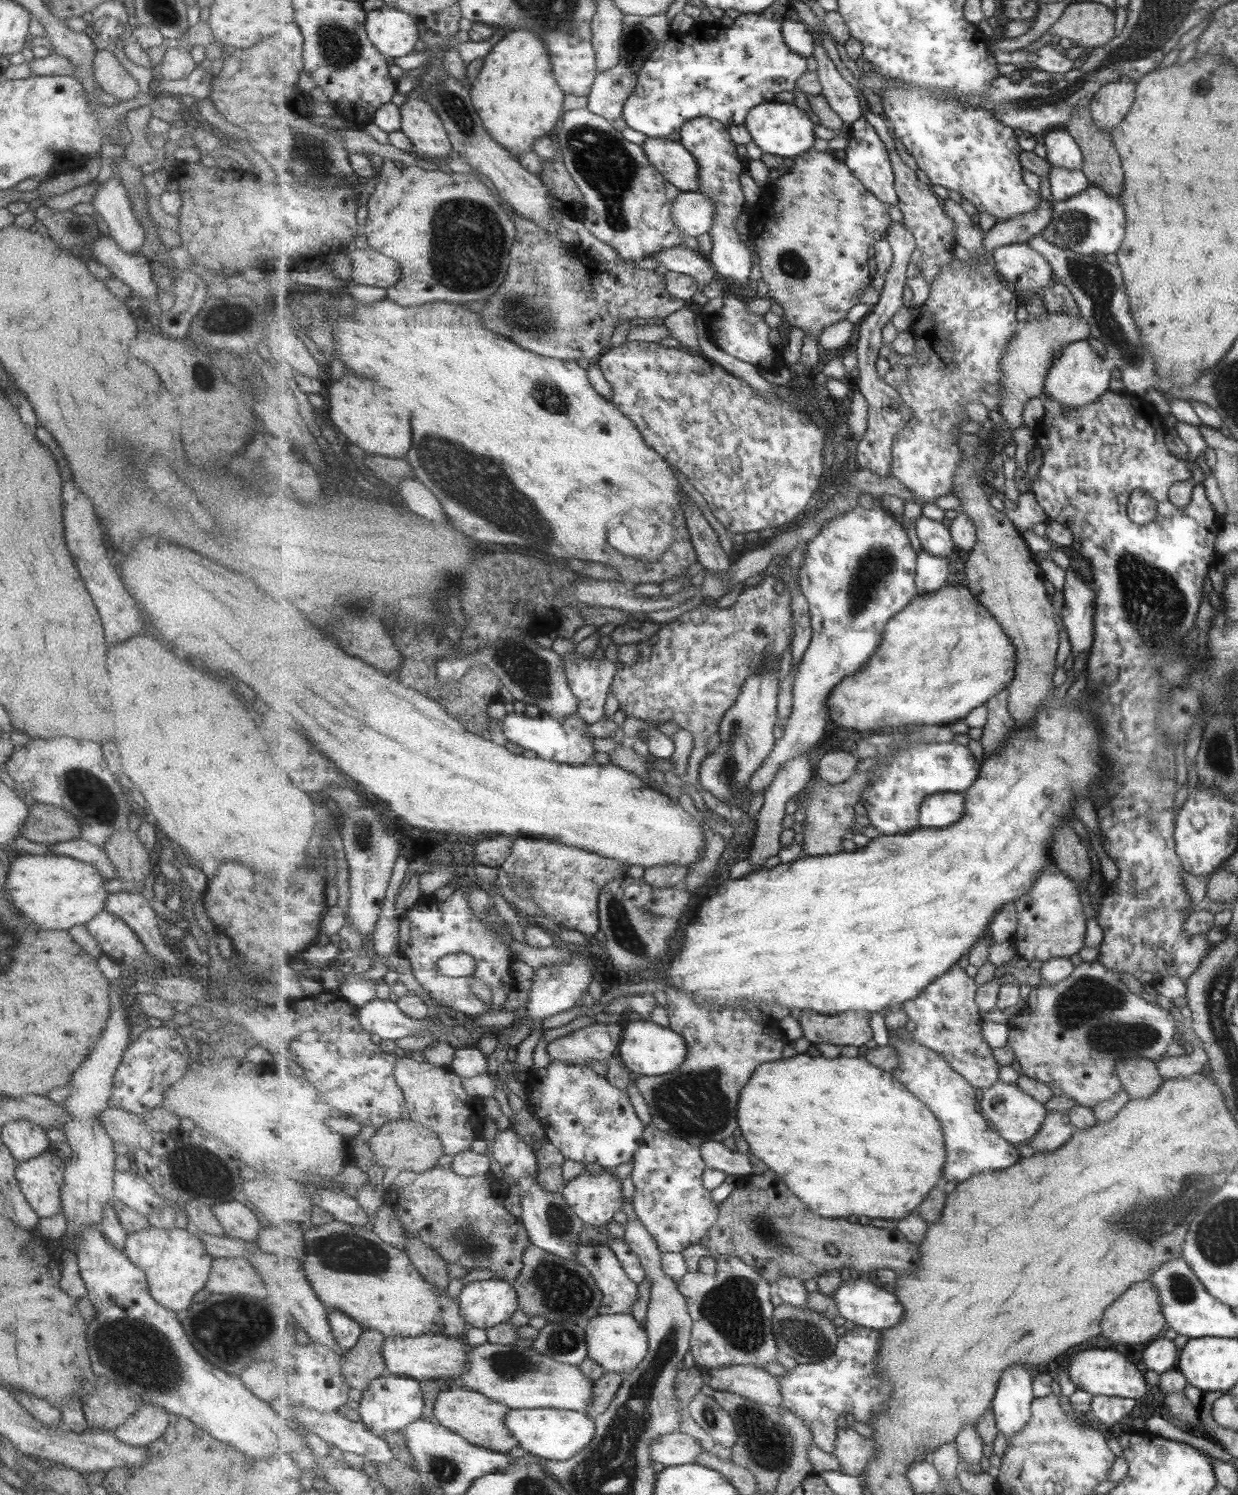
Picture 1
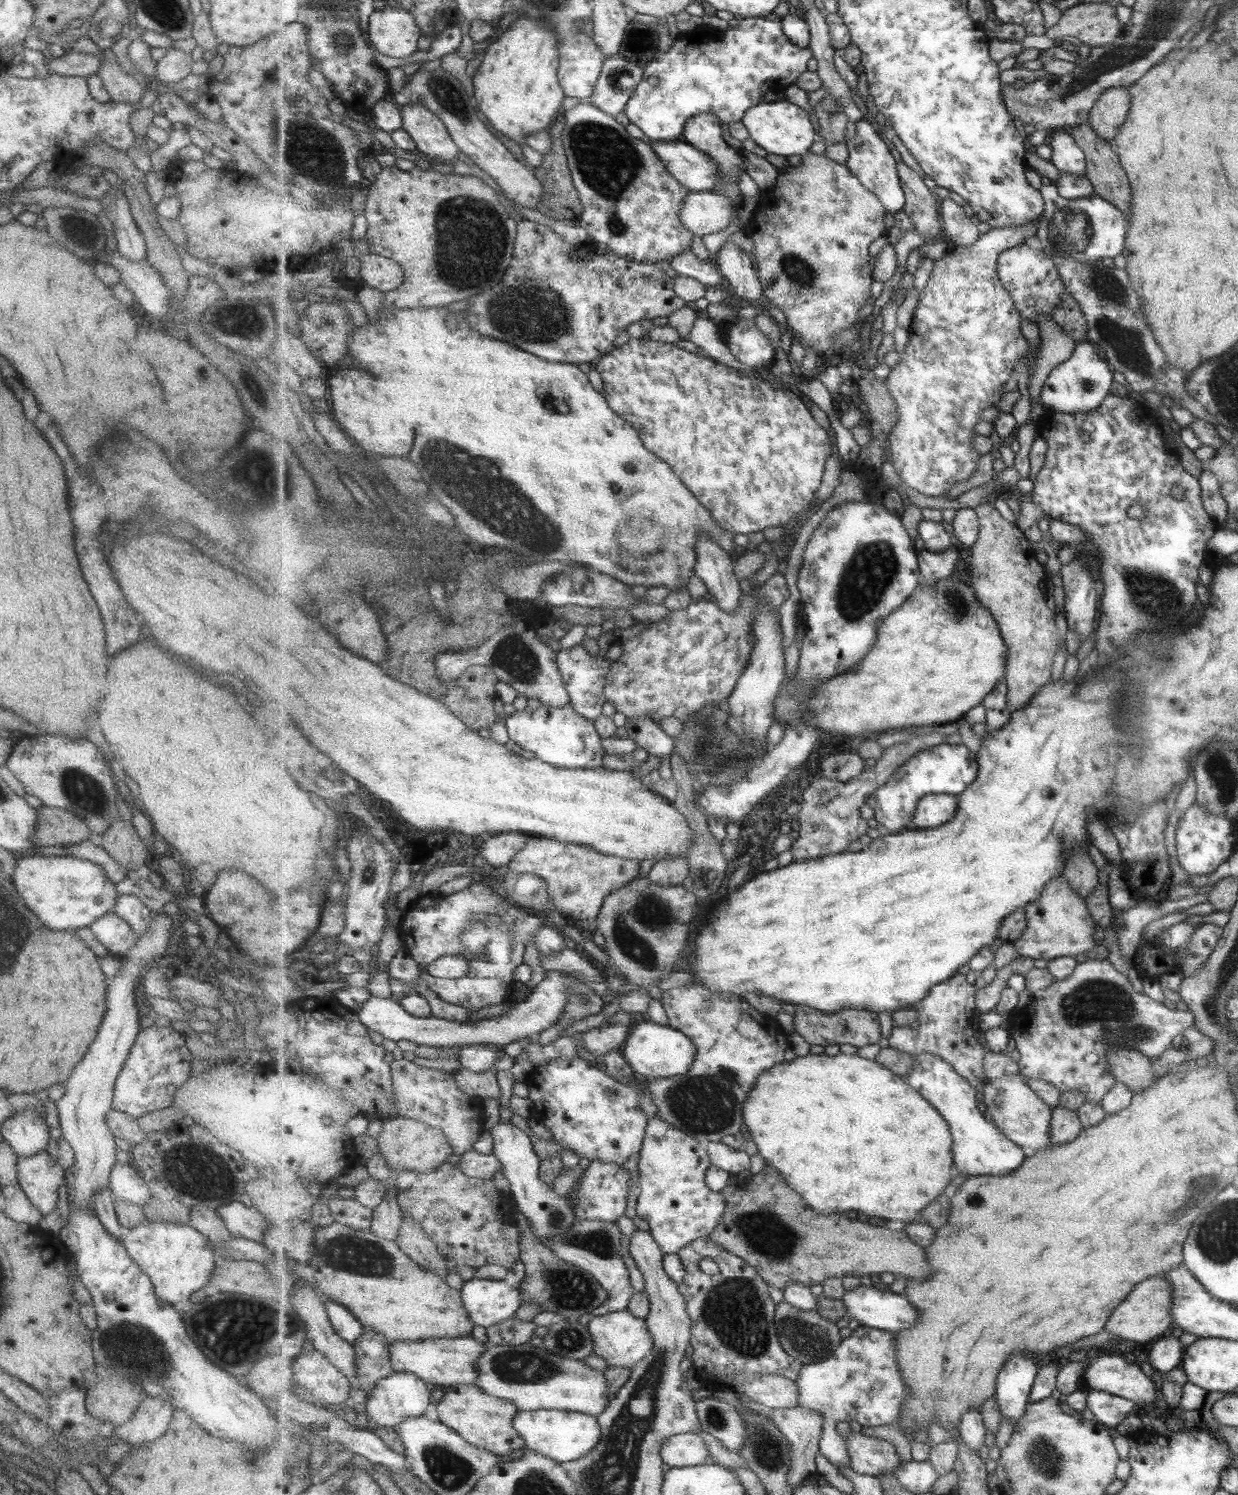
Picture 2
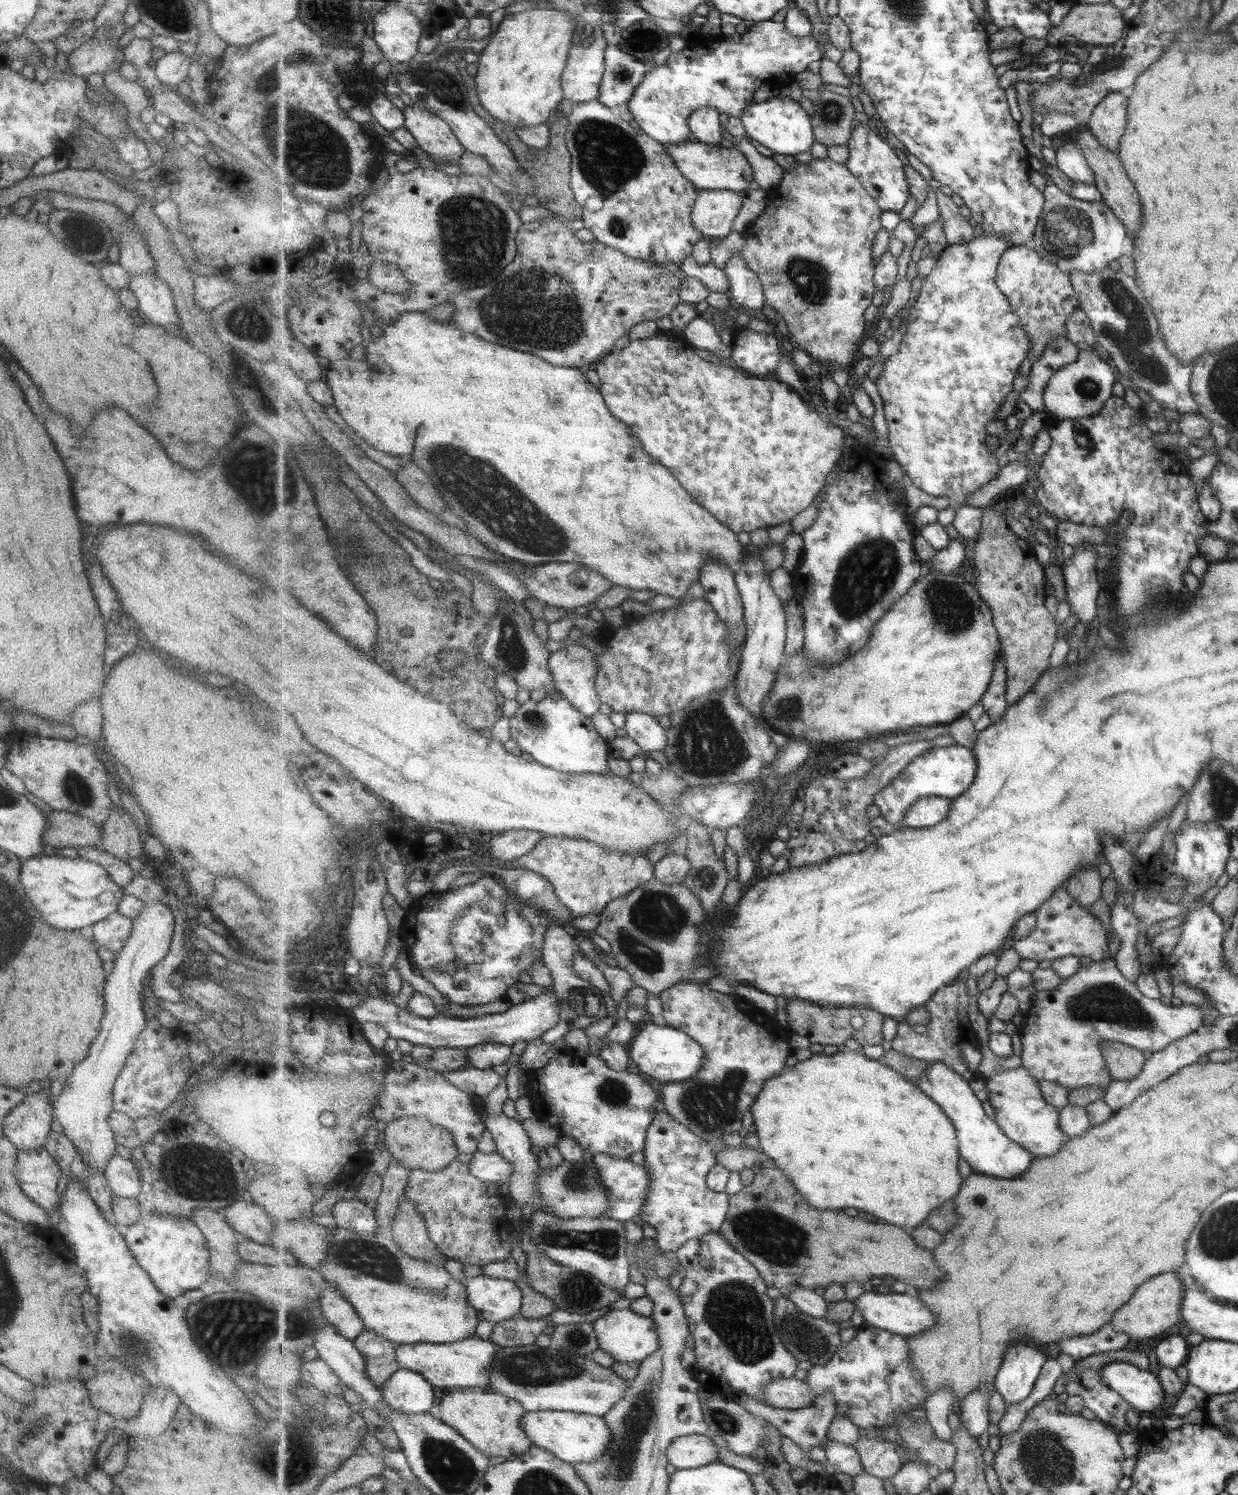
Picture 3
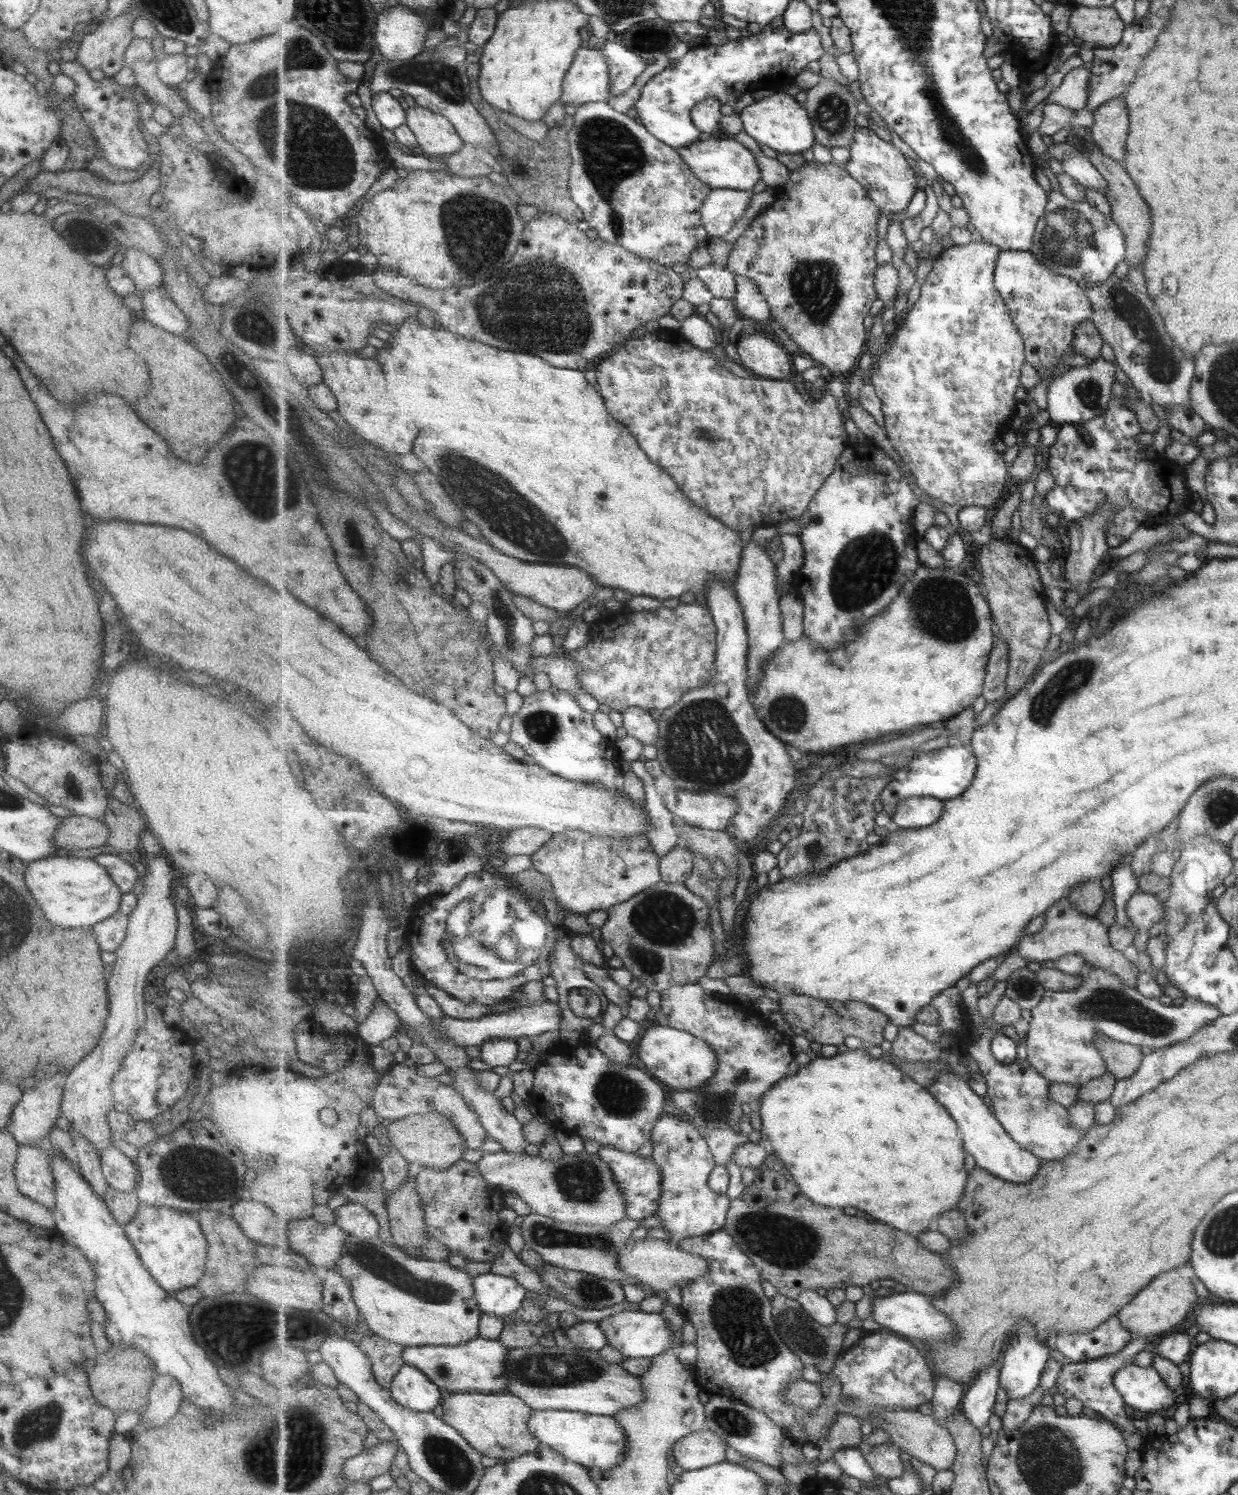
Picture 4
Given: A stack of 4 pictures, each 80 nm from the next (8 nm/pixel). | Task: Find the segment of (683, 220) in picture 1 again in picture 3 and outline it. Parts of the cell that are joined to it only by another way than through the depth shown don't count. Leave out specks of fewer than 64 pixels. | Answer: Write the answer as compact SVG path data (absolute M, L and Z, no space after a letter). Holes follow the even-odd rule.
M703 190L693 206L691 221L704 237L723 237L732 232L743 206L743 194L731 190Z

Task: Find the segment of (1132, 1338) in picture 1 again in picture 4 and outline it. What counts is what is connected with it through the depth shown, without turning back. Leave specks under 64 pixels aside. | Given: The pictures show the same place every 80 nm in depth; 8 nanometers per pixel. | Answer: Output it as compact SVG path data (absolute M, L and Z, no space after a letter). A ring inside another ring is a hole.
M1174 1269L1153 1278L1152 1283L1141 1288L1140 1292L1115 1315L1120 1324L1131 1334L1151 1337L1179 1324L1183 1316L1191 1312L1193 1300L1195 1300L1195 1292L1191 1284L1183 1280Z

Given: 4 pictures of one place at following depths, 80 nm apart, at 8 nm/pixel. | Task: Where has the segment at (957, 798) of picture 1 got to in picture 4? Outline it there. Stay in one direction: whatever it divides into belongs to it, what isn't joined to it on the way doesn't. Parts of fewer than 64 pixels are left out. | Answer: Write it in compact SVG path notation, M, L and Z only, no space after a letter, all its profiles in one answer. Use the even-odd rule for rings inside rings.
M925 796L901 800L892 820L901 829L925 828L939 822L945 811L945 801Z

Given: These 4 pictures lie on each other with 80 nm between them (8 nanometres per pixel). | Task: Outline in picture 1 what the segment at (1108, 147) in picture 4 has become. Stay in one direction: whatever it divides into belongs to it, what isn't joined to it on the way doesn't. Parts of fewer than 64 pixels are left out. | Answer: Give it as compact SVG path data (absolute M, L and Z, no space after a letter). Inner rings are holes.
M1118 76L1101 86L1092 96L1088 107L1093 120L1102 131L1110 131L1129 113L1136 96L1135 90L1135 80Z

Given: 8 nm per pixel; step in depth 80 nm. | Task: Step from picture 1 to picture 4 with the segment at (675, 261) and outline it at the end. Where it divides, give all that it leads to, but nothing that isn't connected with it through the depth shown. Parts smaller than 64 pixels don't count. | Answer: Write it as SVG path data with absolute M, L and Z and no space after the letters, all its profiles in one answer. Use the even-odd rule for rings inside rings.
M709 264L704 267L696 268L695 270L689 268L693 276L699 277L709 287L709 290L715 297L723 297L733 299L737 292L737 281L733 271L717 264Z

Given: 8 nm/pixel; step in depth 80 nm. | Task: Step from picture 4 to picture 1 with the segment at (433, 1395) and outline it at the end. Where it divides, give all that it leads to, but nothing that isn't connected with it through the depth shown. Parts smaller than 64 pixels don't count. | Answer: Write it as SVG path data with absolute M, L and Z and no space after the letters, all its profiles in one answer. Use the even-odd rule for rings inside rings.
M389 1374L371 1381L362 1393L357 1411L365 1426L373 1434L383 1437L389 1432L403 1433L410 1424L422 1418L424 1408L424 1392L419 1380Z

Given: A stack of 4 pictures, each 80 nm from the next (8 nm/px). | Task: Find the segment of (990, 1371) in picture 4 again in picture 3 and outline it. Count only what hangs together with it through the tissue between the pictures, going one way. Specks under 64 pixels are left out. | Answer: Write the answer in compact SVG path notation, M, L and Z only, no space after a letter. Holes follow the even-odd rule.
M990 1384L987 1390L978 1390L970 1394L962 1403L962 1412L956 1422L961 1427L969 1429L973 1437L979 1438L981 1434L987 1432L989 1424L992 1422L989 1418L991 1395L997 1391L994 1384Z

